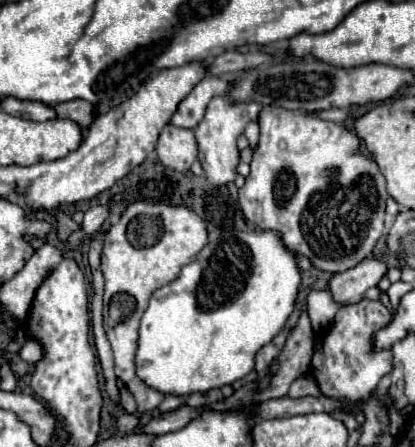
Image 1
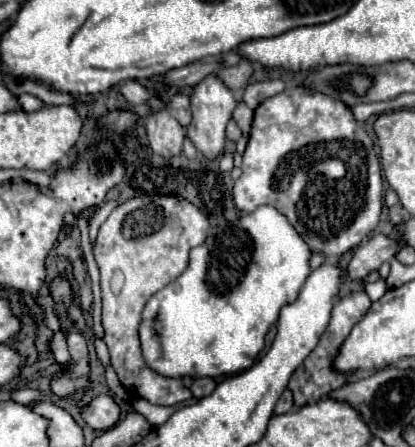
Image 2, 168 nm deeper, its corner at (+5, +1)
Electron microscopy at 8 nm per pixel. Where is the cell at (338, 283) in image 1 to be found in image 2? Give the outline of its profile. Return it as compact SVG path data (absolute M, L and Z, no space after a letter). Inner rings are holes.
M382 233L372 235L368 241L364 241L356 249L356 253L354 253L354 257L352 257L352 261L350 261L346 271L348 271L348 275L352 279L362 279L370 271L378 271L378 267L384 261L390 261L396 255L396 251L398 251L396 239L386 237Z

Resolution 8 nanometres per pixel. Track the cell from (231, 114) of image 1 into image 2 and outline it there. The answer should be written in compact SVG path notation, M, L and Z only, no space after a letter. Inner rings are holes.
M210 73L204 77L190 93L190 109L192 109L192 123L188 125L188 137L196 145L196 149L206 157L218 157L224 151L226 141L226 123L232 117L232 111L236 107L236 99L232 91L218 79L216 73Z

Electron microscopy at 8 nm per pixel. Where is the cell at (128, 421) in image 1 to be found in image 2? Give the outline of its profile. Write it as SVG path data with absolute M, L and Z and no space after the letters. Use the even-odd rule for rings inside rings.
M98 395L88 405L84 405L80 409L80 413L82 413L82 419L92 429L106 431L106 429L110 429L118 421L120 407L118 407L118 403L110 395Z

